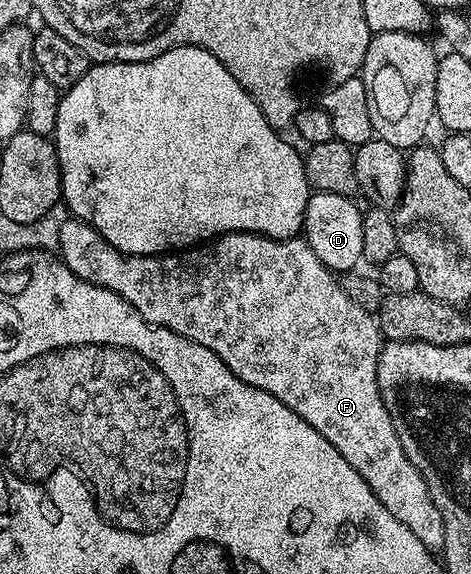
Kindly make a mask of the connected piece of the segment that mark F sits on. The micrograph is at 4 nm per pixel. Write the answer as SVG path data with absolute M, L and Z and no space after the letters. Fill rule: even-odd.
M71 217L65 219L65 223L56 231L56 243L60 246L58 248L60 259L70 269L70 273L82 277L82 281L90 281L90 285L108 287L114 293L118 293L118 297L130 301L130 305L134 305L134 309L138 309L138 313L142 313L142 317L146 321L170 329L190 341L198 341L198 345L206 345L206 349L210 349L210 353L214 353L242 381L246 381L266 393L276 395L278 401L282 401L282 405L294 409L294 413L298 413L298 417L302 417L302 421L306 421L306 425L314 425L314 429L318 429L318 433L322 433L322 437L326 437L326 441L330 441L330 445L334 445L334 449L338 449L338 453L342 453L342 457L346 457L346 461L350 461L350 465L354 465L358 477L362 477L362 481L366 481L366 485L370 485L374 497L378 497L378 501L382 501L382 505L386 505L386 509L390 509L390 513L394 513L394 517L398 517L398 521L402 521L402 525L406 525L406 529L410 529L414 533L414 537L418 537L418 541L422 541L422 545L426 545L428 551L443 552L446 541L446 525L442 521L442 513L438 513L438 505L434 505L422 473L418 473L418 469L414 469L414 461L410 461L410 457L406 457L406 453L402 449L402 441L398 441L398 433L394 433L394 421L390 421L390 413L386 413L386 405L382 401L382 393L378 389L376 374L378 373L382 336L377 316L347 296L341 280L326 265L322 265L322 261L318 261L318 257L314 257L314 249L310 249L310 245L305 239L302 237L271 239L265 235L251 235L245 231L234 231L231 235L222 235L218 239L175 253L127 255L114 249L114 245L110 245L106 241L106 237L102 237L102 233L98 233L90 224Z

